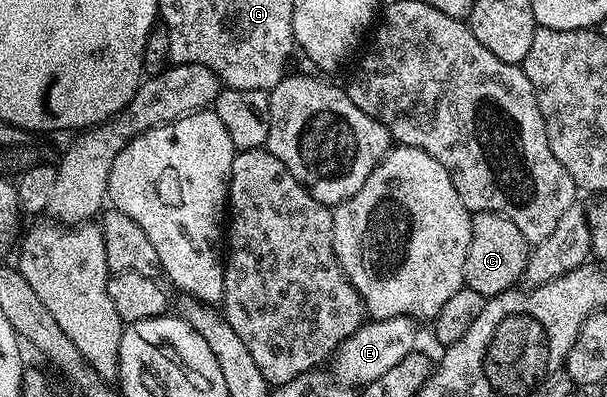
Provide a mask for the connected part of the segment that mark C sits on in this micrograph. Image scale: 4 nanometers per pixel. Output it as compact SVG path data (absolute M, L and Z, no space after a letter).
M474 212L471 216L471 235L469 236L469 253L465 256L463 284L481 292L486 300L496 298L506 290L518 287L527 261L531 255L531 246L521 236L521 228L497 212Z

